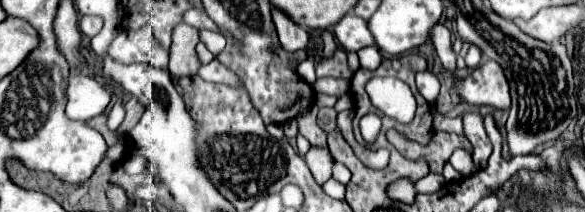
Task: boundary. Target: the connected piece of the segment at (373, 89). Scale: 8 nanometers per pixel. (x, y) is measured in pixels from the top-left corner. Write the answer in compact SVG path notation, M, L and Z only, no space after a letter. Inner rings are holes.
M371 78L365 90L373 106L385 116L402 124L413 122L417 102L405 82L397 78Z

